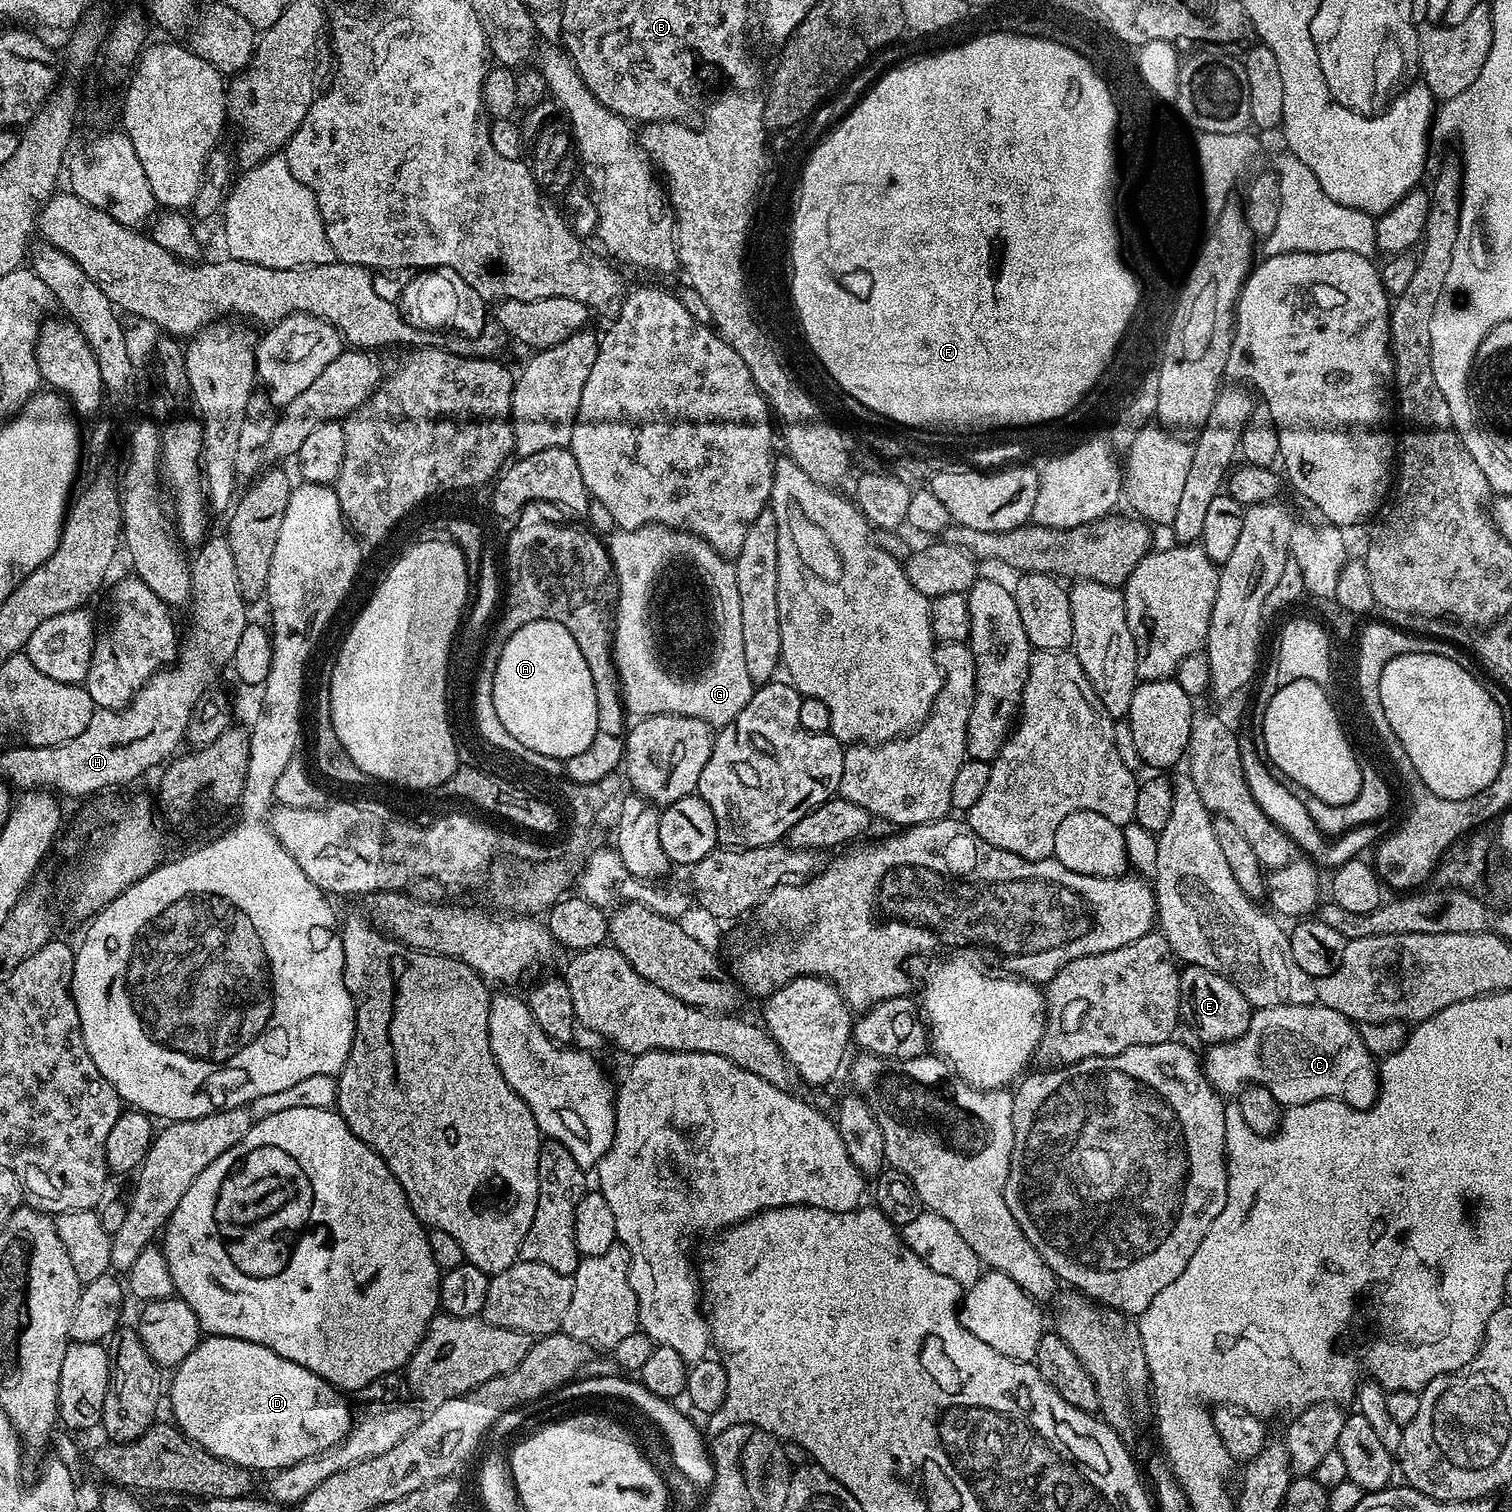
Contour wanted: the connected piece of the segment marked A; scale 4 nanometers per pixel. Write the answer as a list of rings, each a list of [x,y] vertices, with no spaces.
[[[557,620],[527,622],[505,641],[494,673],[493,702],[494,709],[498,710],[498,722],[506,726],[506,734],[510,734],[512,740],[522,742],[522,746],[540,756],[561,762],[582,754],[600,731],[598,701],[594,678],[590,678],[590,666],[586,666],[586,658],[582,658],[574,634]]]

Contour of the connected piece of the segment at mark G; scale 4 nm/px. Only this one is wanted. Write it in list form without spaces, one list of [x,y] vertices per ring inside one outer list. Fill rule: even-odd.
[[[648,524],[645,528],[635,528],[634,530],[630,530],[629,532],[626,532],[623,530],[613,531],[611,533],[611,535],[609,535],[607,537],[606,547],[608,549],[608,557],[611,558],[611,560],[612,560],[612,568],[616,572],[616,585],[618,586],[618,598],[616,599],[616,615],[614,617],[614,627],[612,629],[612,657],[614,658],[614,662],[616,663],[616,672],[617,672],[617,674],[619,676],[619,680],[620,680],[620,695],[623,696],[623,705],[626,709],[627,715],[632,718],[657,716],[658,714],[674,714],[675,716],[689,716],[690,718],[698,718],[699,720],[705,720],[705,722],[707,724],[712,725],[713,729],[716,729],[716,730],[723,728],[725,724],[733,723],[733,721],[735,721],[736,715],[738,713],[740,713],[743,710],[743,708],[746,706],[746,702],[750,702],[750,698],[752,697],[752,693],[754,691],[754,685],[753,685],[752,679],[750,678],[750,674],[746,670],[746,661],[744,658],[745,648],[742,646],[742,598],[740,595],[738,595],[738,578],[736,577],[735,563],[729,562],[727,559],[725,559],[725,557],[718,555],[718,553],[716,553],[716,551],[712,547],[710,547],[710,545],[707,544],[707,542],[705,542],[705,540],[702,539],[701,536],[696,536],[692,532],[681,532],[679,528],[667,528],[666,526],[662,526],[661,524]],[[674,555],[676,555],[677,557],[687,557],[689,559],[693,559],[693,558],[697,559],[697,563],[701,564],[701,569],[705,570],[706,573],[708,573],[707,574],[708,583],[710,583],[710,586],[713,587],[713,591],[714,591],[713,599],[715,599],[715,602],[716,602],[717,628],[719,629],[720,636],[719,636],[719,648],[717,648],[717,653],[716,653],[715,667],[711,668],[711,671],[707,672],[707,675],[703,675],[702,678],[694,678],[692,680],[689,678],[685,678],[683,675],[677,674],[675,671],[672,671],[667,668],[663,668],[662,666],[657,665],[656,659],[653,659],[652,643],[650,643],[650,641],[649,641],[648,627],[645,627],[645,604],[647,604],[647,602],[648,602],[648,597],[650,597],[651,594],[655,593],[655,591],[656,591],[656,574],[658,572],[660,572],[661,565],[664,565],[665,561],[668,561],[668,559],[671,559],[672,556],[674,556]]]

